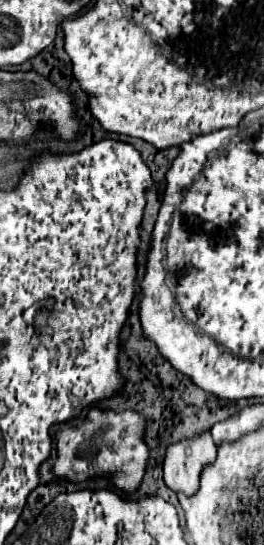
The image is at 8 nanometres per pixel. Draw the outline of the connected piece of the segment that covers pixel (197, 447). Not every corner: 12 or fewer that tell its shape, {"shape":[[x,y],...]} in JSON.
{"shape":[[209,432],[171,444],[165,484],[193,496],[217,448]]}

